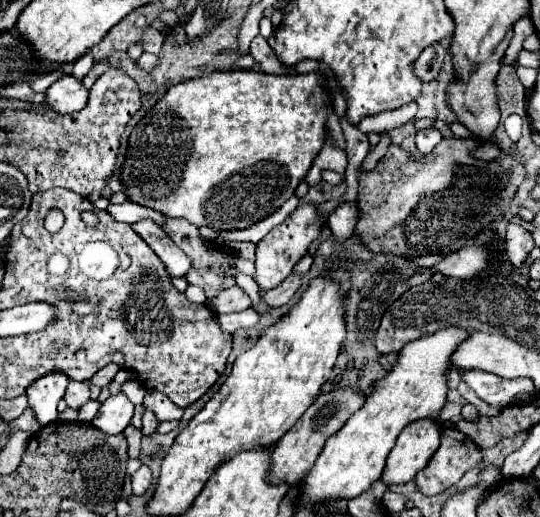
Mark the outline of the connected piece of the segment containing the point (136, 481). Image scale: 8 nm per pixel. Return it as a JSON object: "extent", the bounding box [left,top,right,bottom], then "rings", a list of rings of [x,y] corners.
{"extent":[131,465,153,495],"rings":[[[141,465],[141,467],[131,475],[131,481],[133,481],[133,495],[143,495],[143,493],[149,489],[151,481],[153,481],[149,467],[147,467],[147,465]]]}

